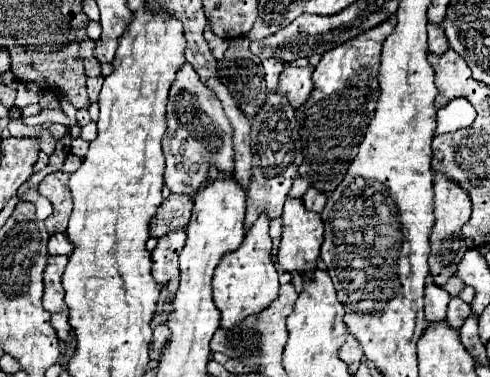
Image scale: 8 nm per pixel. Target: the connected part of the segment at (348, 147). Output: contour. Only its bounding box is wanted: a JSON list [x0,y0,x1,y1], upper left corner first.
[296,18,394,192]

